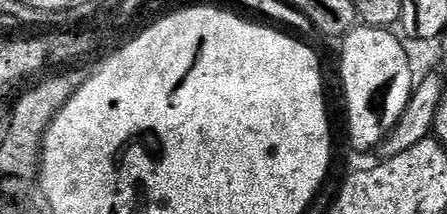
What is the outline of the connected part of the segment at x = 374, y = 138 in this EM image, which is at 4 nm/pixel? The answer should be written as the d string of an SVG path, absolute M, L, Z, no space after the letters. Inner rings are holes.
M357 26L343 37L341 43L344 45L340 48L340 80L344 83L344 104L348 107L348 136L360 152L368 152L372 147L373 151L412 101L413 85L404 40L394 33L387 28Z

